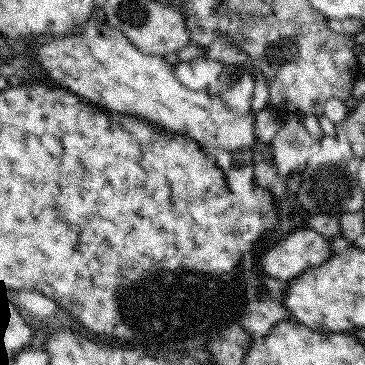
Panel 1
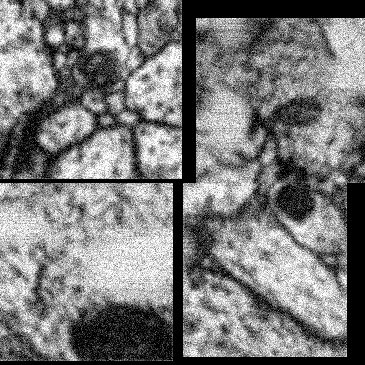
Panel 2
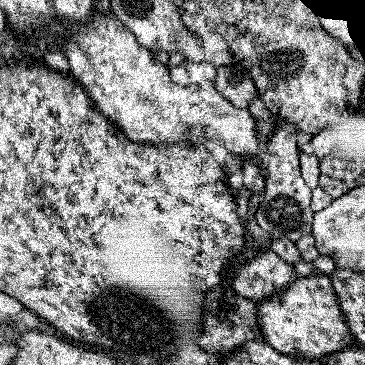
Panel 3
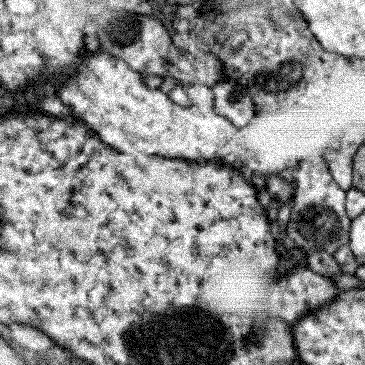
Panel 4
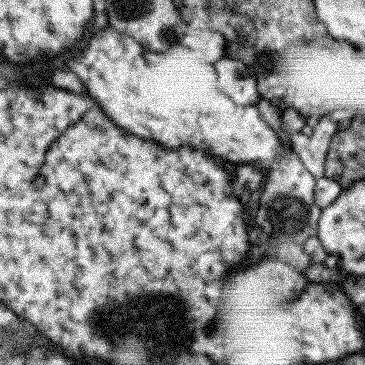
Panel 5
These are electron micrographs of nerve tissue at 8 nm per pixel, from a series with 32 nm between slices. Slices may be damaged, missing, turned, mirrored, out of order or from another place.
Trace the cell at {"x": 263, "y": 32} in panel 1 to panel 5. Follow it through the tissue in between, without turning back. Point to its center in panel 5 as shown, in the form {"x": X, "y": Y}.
{"x": 274, "y": 28}

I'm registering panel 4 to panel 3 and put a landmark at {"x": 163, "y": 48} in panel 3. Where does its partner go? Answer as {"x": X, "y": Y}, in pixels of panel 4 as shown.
{"x": 154, "y": 70}

